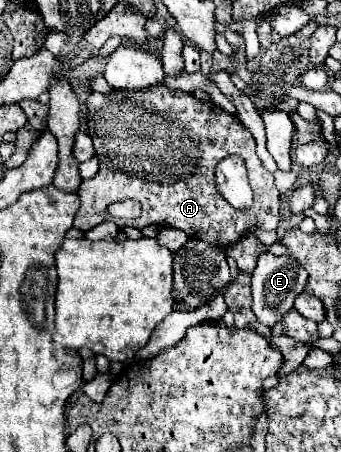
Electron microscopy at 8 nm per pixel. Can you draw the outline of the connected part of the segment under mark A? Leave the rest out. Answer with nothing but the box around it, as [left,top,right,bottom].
[73,86,279,244]

